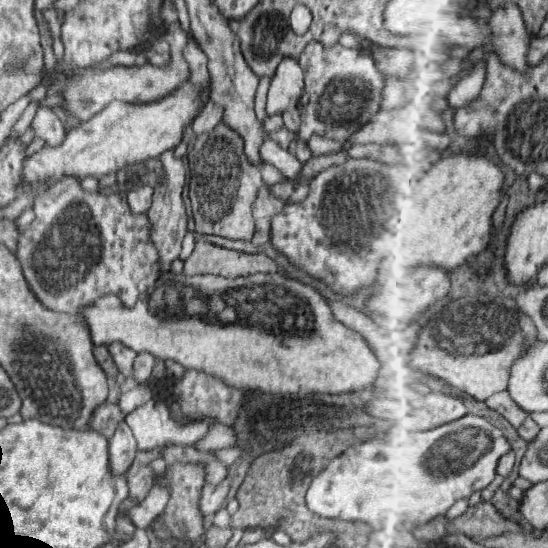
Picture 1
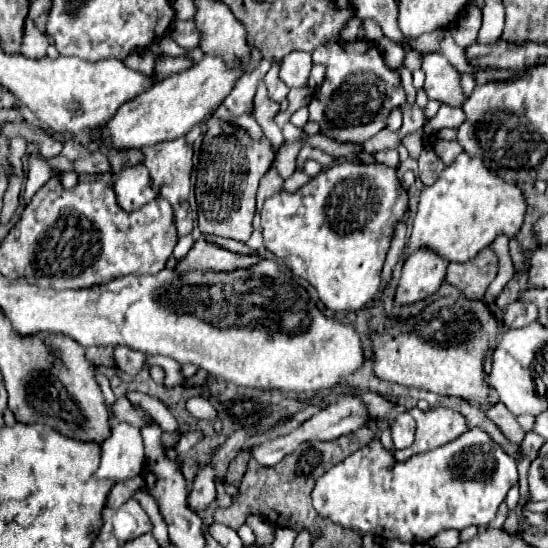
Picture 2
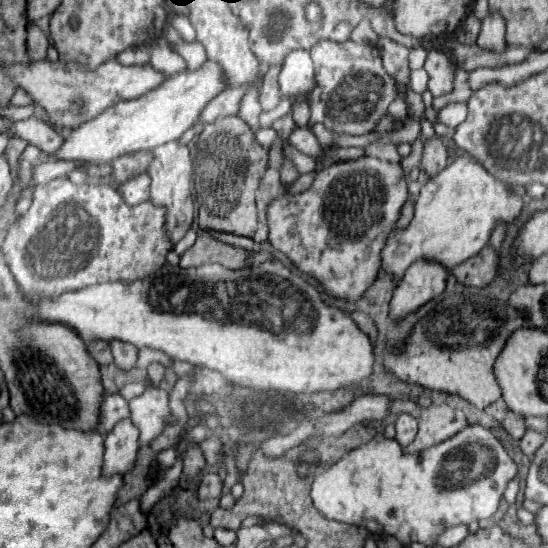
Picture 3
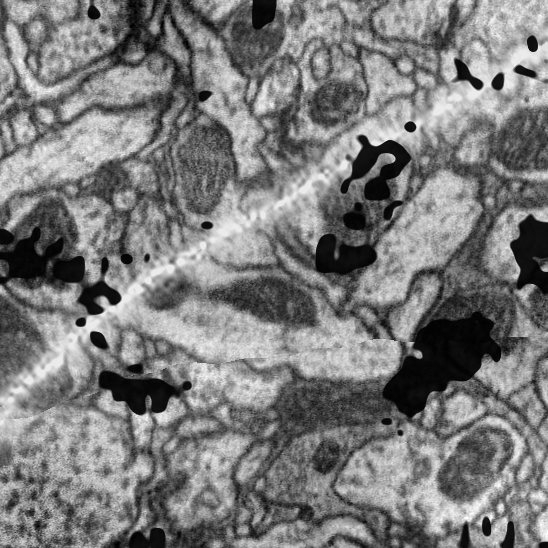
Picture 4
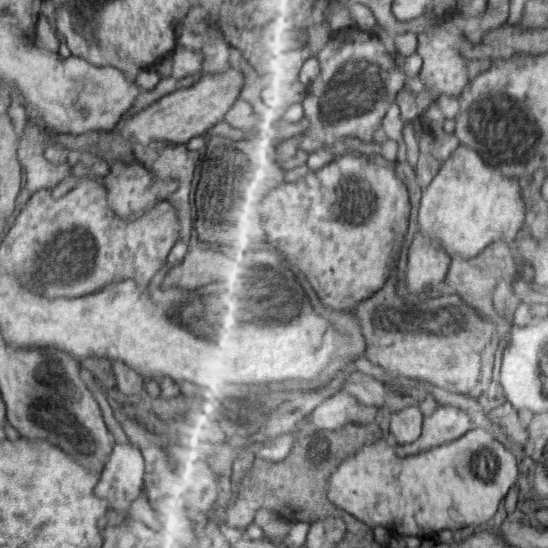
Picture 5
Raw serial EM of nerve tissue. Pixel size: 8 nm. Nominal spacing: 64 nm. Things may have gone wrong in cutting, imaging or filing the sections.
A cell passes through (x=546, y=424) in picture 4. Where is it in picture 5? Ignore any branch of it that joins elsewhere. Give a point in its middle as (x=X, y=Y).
(x=536, y=447)

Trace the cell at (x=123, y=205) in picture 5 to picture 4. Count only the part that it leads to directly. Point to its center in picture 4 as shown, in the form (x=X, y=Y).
(x=124, y=201)

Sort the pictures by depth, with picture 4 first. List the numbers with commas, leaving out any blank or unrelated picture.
4, 1, 3, 2, 5

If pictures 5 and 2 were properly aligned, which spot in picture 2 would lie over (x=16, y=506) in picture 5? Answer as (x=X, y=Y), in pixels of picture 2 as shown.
(x=13, y=492)

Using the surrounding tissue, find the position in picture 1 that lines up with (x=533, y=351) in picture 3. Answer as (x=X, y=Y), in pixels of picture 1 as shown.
(x=536, y=355)

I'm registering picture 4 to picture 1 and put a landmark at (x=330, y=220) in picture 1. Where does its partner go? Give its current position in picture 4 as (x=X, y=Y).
(x=329, y=207)

